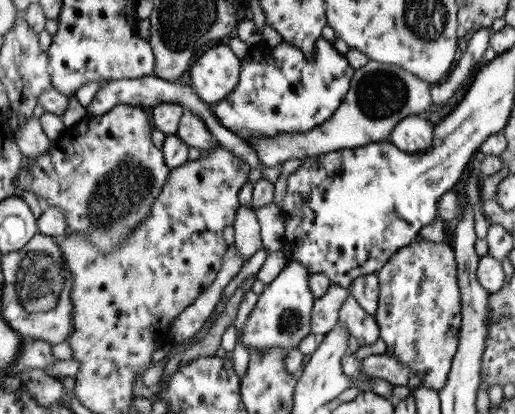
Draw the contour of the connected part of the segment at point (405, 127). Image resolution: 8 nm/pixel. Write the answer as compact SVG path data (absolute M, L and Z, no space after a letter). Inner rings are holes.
M405 116L390 131L388 141L405 153L426 150L432 142L433 126L422 116Z

